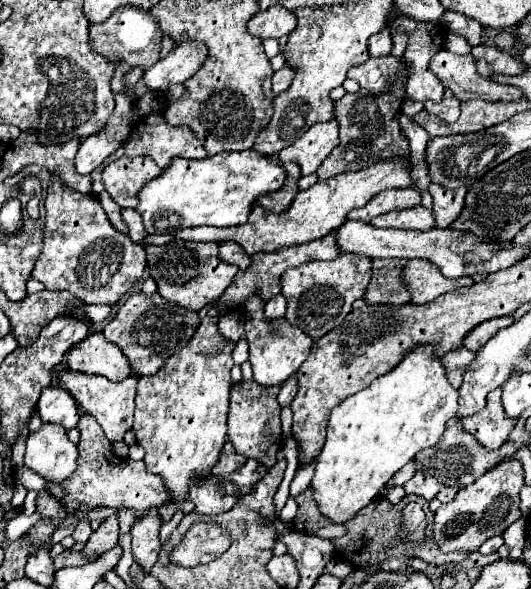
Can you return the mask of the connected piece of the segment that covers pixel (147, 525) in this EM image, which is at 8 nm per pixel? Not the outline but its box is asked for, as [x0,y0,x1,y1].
[132,509,160,573]

